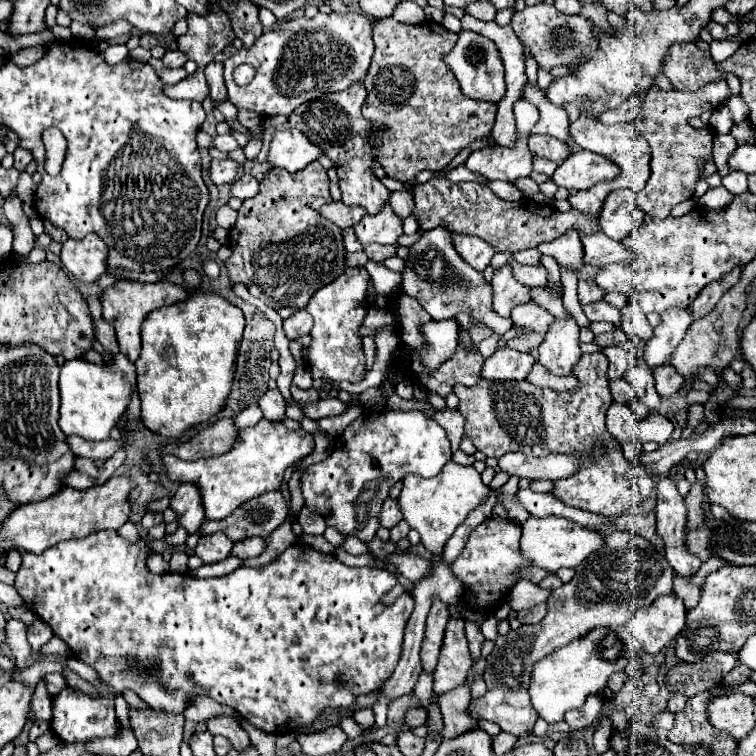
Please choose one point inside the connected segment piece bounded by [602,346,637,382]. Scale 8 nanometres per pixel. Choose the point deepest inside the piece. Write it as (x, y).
(619, 360)

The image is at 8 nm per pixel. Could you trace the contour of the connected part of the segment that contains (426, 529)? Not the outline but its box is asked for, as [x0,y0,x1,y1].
[398,462,490,554]

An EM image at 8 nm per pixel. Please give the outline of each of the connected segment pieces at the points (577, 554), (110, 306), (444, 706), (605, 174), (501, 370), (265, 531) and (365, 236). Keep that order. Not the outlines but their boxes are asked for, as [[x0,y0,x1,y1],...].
[[520,516,606,572],[100,280,188,362],[436,684,476,740],[552,150,618,190],[482,348,534,380],[200,492,288,542],[354,204,402,244]]

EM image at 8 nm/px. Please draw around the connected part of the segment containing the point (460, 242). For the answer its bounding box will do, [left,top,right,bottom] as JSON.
[448,230,496,272]

